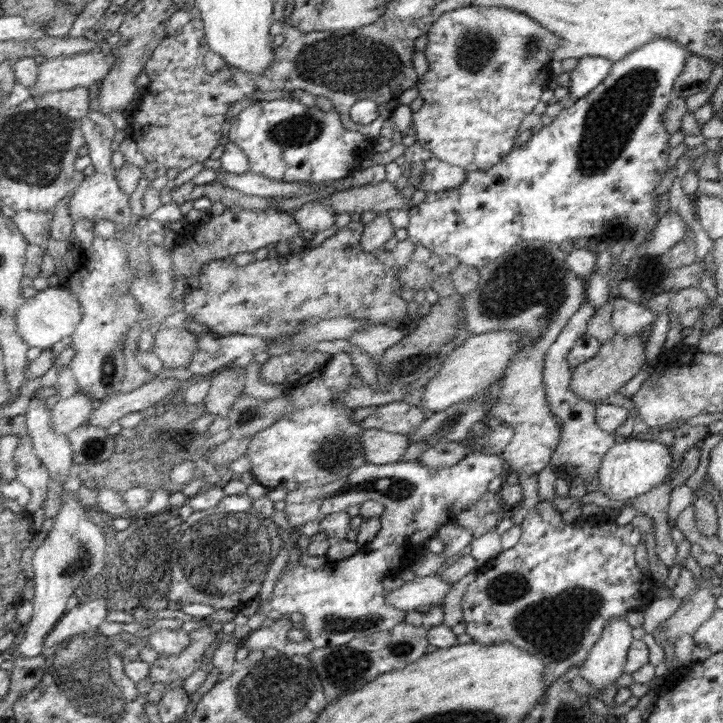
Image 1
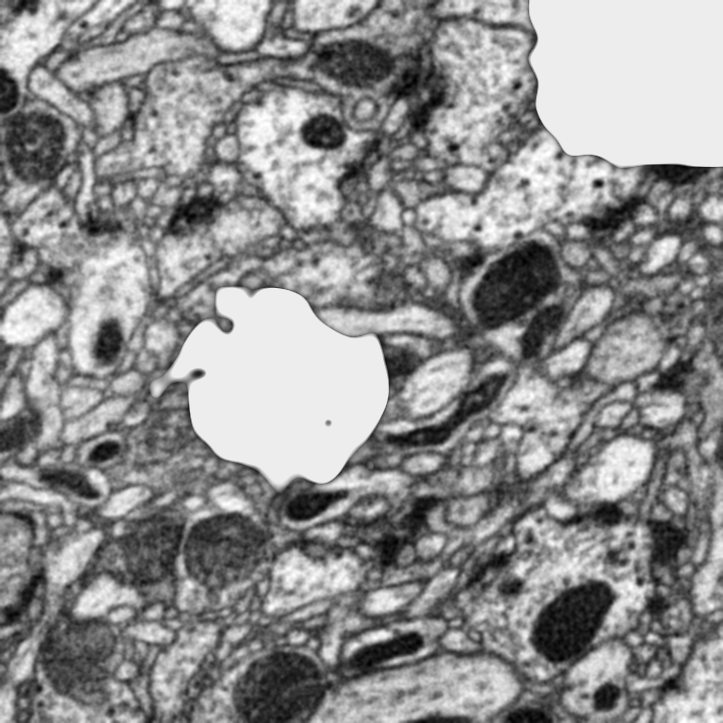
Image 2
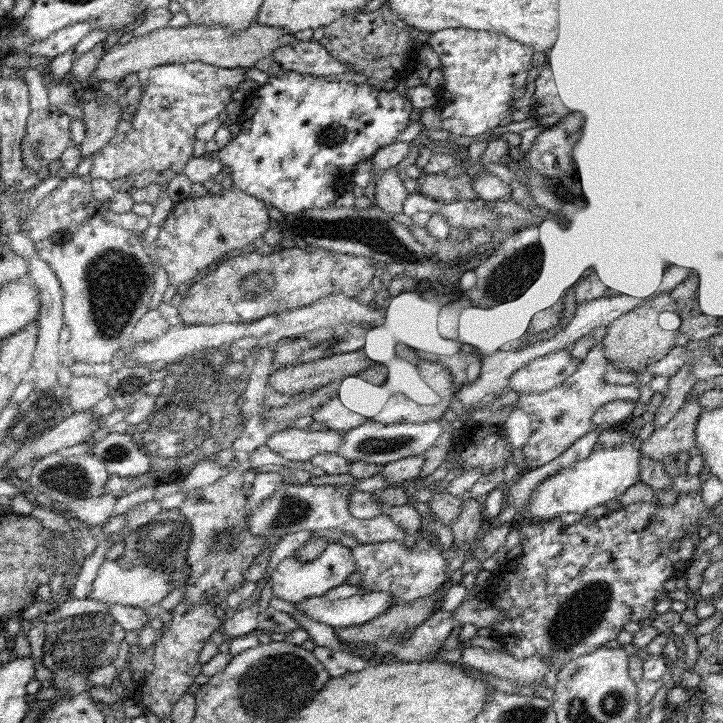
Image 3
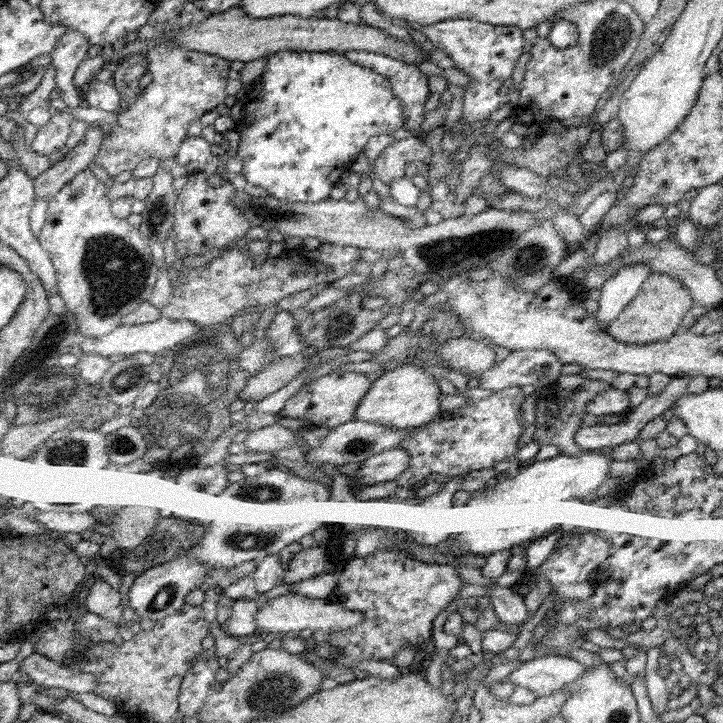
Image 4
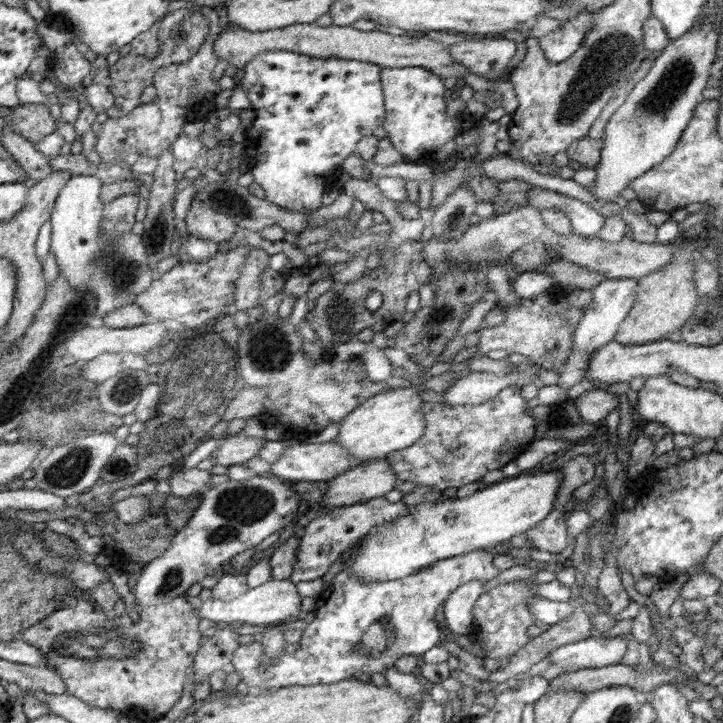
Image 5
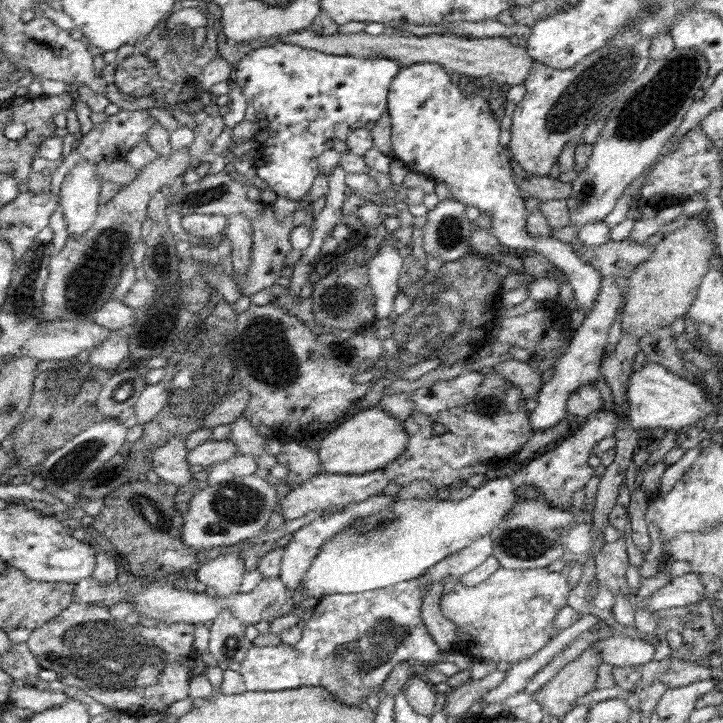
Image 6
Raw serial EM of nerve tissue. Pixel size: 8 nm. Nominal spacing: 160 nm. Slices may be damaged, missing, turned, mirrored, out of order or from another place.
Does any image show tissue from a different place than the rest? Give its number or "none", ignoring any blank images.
none

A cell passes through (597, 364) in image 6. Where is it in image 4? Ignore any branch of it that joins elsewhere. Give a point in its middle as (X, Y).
(617, 292)

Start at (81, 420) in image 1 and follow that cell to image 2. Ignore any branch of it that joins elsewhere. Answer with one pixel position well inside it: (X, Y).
(77, 402)

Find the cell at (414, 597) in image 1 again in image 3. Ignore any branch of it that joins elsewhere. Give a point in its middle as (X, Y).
(361, 609)

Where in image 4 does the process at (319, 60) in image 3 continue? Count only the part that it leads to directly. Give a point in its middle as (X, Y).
(411, 86)

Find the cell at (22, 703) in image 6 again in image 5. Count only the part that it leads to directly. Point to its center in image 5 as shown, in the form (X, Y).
(83, 716)

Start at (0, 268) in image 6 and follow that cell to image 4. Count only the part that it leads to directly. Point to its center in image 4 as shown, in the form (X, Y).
(0, 300)

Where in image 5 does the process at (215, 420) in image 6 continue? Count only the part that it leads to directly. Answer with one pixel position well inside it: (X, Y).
(249, 403)

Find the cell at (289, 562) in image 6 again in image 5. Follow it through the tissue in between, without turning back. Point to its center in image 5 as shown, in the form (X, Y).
(326, 538)

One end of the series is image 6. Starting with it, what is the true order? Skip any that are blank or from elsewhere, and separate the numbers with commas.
6, 5, 4, 3, 2, 1

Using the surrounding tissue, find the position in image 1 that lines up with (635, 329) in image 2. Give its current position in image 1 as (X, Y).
(635, 329)

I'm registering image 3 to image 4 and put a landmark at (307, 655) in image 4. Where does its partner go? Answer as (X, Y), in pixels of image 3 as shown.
(308, 646)

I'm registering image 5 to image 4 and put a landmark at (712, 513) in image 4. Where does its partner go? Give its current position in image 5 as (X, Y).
(711, 521)

